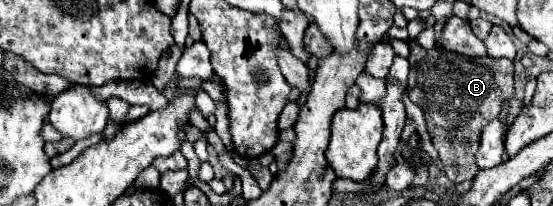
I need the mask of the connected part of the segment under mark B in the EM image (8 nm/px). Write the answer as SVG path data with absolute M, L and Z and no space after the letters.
M408 39L408 45L408 97L424 111L426 129L440 155L442 171L454 183L474 179L478 173L474 149L480 143L482 129L498 117L502 101L510 101L514 95L514 65L508 59L472 59L460 53L444 51L440 47L426 51L416 39Z

